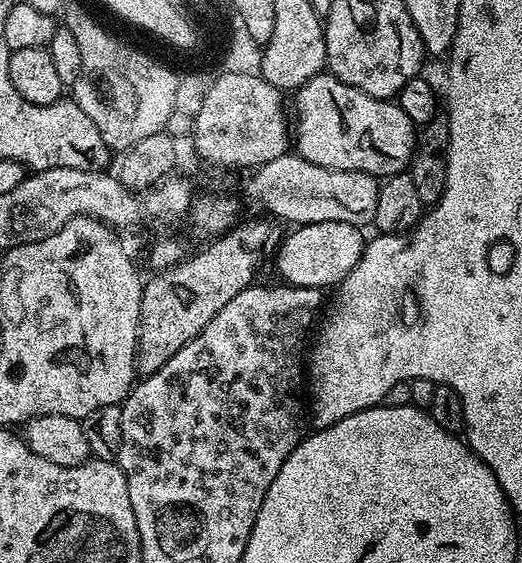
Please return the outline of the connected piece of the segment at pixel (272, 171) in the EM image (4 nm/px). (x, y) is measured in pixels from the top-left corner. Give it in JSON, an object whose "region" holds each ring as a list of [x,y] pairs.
{"region":[[[287,154],[261,164],[249,176],[247,194],[256,203],[263,204],[271,212],[271,217],[279,216],[287,220],[290,226],[316,222],[346,222],[366,226],[376,214],[379,181],[367,172],[328,170],[297,154]]]}

